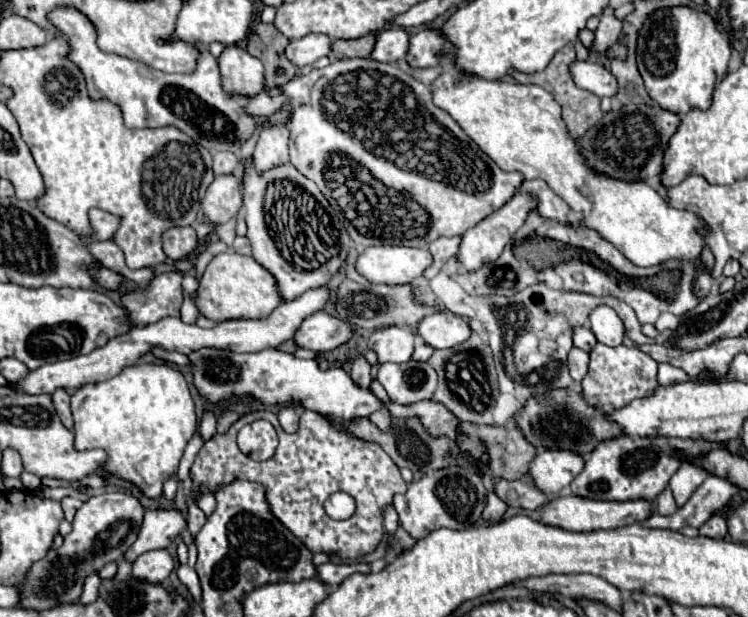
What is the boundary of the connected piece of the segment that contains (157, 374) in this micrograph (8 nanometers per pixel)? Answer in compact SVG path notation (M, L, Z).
M135 364L123 368L117 376L109 380L85 384L77 388L77 392L71 396L71 412L75 420L75 448L103 448L109 454L105 470L109 474L115 474L137 484L149 498L161 496L163 480L173 476L179 468L183 450L197 428L197 416L193 408L193 398L189 394L189 386L183 374L171 364Z

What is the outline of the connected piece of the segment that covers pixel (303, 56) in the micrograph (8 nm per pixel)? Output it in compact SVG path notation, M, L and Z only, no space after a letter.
M307 34L299 40L291 40L285 54L297 68L301 68L307 64L315 64L321 56L329 56L331 42L333 40L325 34Z

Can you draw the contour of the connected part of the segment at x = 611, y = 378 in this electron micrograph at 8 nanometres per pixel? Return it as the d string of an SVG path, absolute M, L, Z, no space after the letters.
M597 342L589 356L591 356L589 372L583 378L581 386L583 386L583 398L593 408L599 408L603 412L617 410L635 398L651 394L651 390L655 390L657 386L657 362L647 354L643 354L641 350L637 350L635 346L627 344L605 346Z

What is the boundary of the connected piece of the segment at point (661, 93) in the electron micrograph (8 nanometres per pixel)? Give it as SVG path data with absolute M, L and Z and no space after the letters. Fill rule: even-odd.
M687 6L675 8L657 8L643 22L637 38L637 68L645 80L645 88L649 96L663 108L675 114L685 114L691 108L705 110L711 104L711 94L715 88L717 72L727 72L727 64L731 58L731 42L729 34L717 24L717 20L707 12L697 12Z

